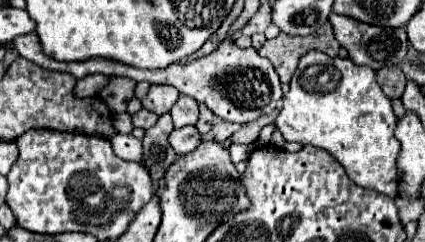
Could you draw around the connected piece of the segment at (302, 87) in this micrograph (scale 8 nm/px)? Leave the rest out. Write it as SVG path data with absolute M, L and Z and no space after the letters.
M309 51L301 57L299 67L289 83L289 91L283 97L283 109L277 115L277 129L283 133L285 141L327 149L345 167L353 183L393 199L397 197L397 157L401 151L395 137L395 125L397 117L391 109L391 99L383 95L383 89L375 81L373 69L365 65L359 67L349 57L329 57L321 51Z

